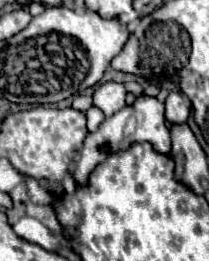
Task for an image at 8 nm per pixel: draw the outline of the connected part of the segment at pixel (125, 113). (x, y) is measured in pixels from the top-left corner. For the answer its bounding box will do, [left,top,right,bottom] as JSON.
[75,97,171,185]

